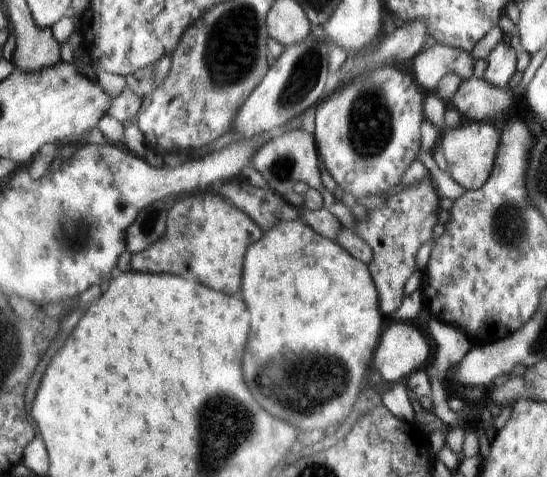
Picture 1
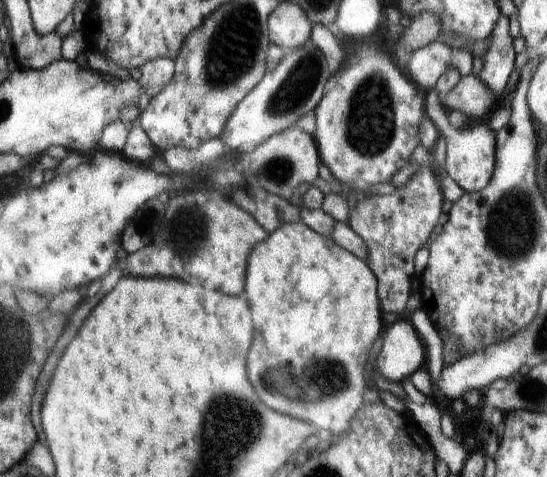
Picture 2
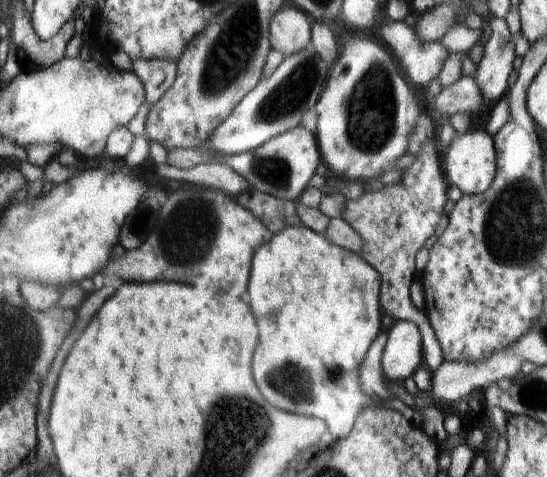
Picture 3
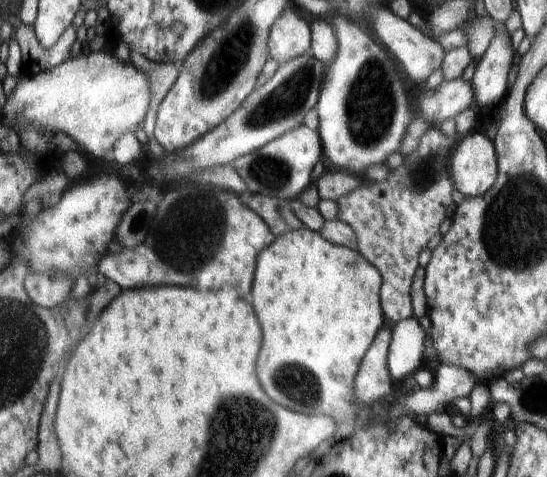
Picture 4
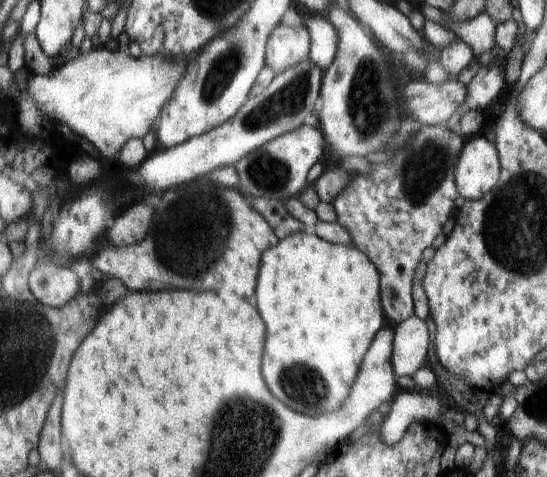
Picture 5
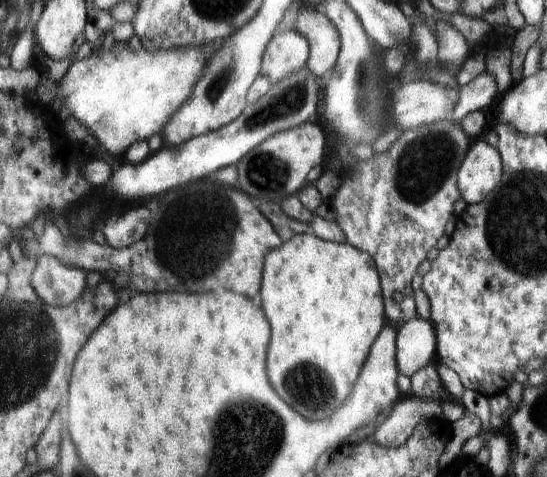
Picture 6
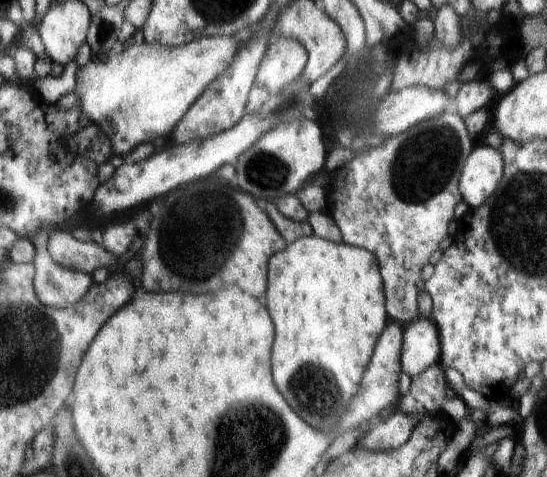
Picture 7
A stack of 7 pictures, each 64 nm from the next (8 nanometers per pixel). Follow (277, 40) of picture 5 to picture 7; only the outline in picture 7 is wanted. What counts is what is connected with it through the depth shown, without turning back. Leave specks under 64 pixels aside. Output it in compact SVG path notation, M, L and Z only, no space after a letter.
M272 36L264 58L260 61L256 84L264 86L268 94L278 94L300 78L306 62L306 50L298 40Z

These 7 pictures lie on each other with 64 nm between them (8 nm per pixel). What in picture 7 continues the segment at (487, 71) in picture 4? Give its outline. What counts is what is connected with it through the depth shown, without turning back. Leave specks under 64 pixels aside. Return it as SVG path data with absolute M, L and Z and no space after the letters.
M484 80L461 82L455 96L458 116L463 119L475 110L489 108L492 89L490 83Z

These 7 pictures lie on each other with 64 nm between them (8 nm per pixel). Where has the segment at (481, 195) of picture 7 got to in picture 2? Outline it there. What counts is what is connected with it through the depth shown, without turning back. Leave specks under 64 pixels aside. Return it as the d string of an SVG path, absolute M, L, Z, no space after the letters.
M436 88L427 92L425 116L435 124L440 134L446 138L446 154L443 172L447 173L464 192L480 192L484 190L494 174L496 154L496 132L487 126L472 126L472 128L456 128L450 124L446 110L442 106Z

